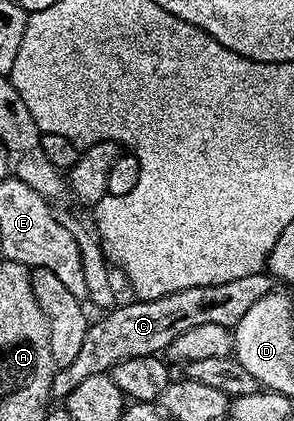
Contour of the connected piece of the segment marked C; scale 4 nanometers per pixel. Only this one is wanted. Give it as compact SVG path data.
M254 273L241 275L241 279L233 279L220 285L205 287L189 287L181 291L167 293L152 301L131 299L128 305L116 304L110 311L88 324L85 340L81 343L81 351L73 359L73 363L60 365L53 375L51 396L65 399L74 388L81 387L89 375L107 373L117 363L125 363L125 359L137 359L162 354L171 346L177 335L185 335L185 331L193 331L193 327L201 327L205 323L217 323L217 327L234 330L237 323L245 316L245 311L253 307L265 295L276 292L277 282L270 273Z

